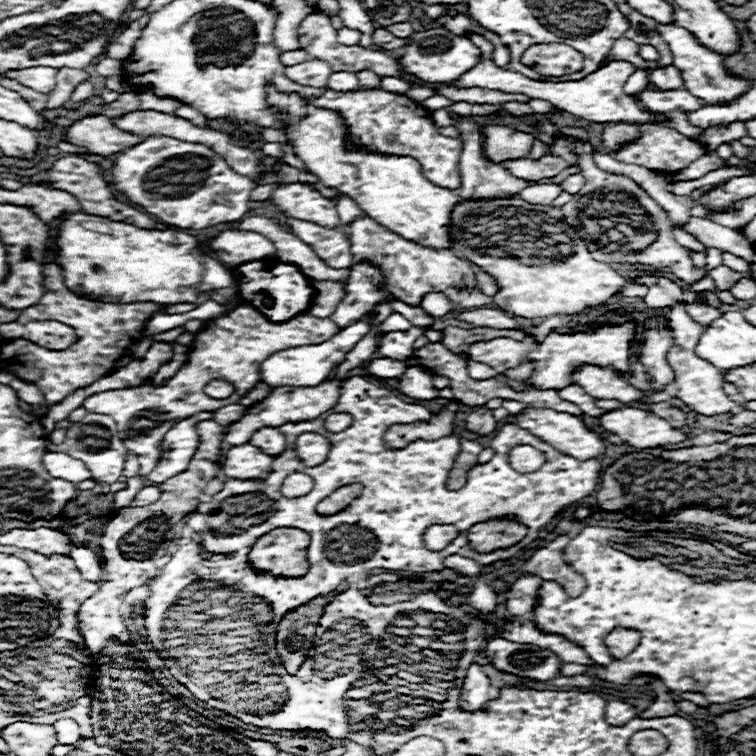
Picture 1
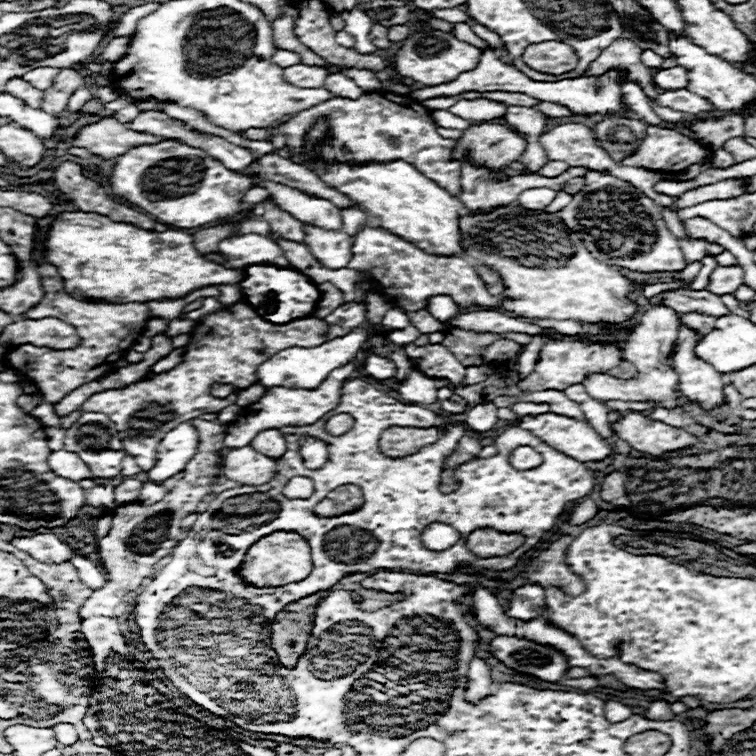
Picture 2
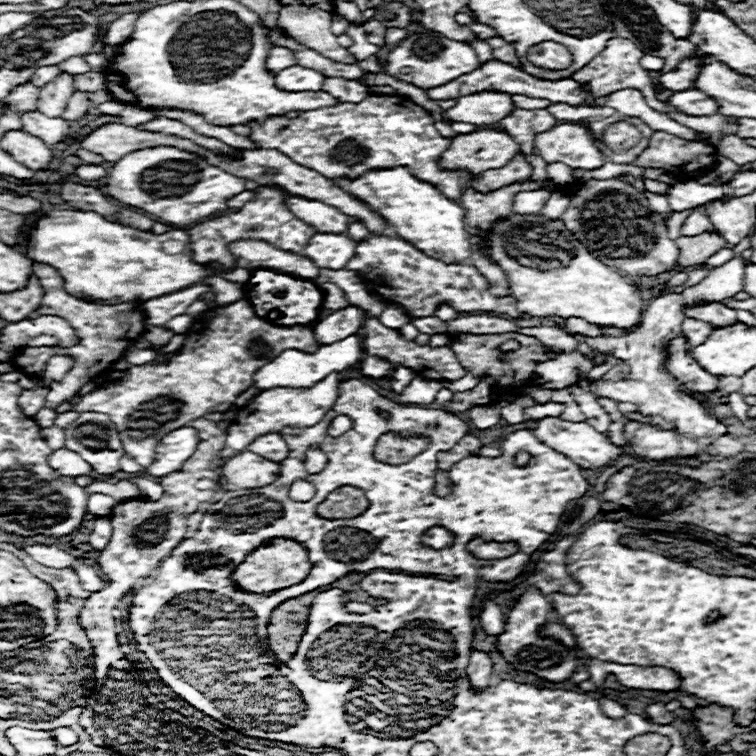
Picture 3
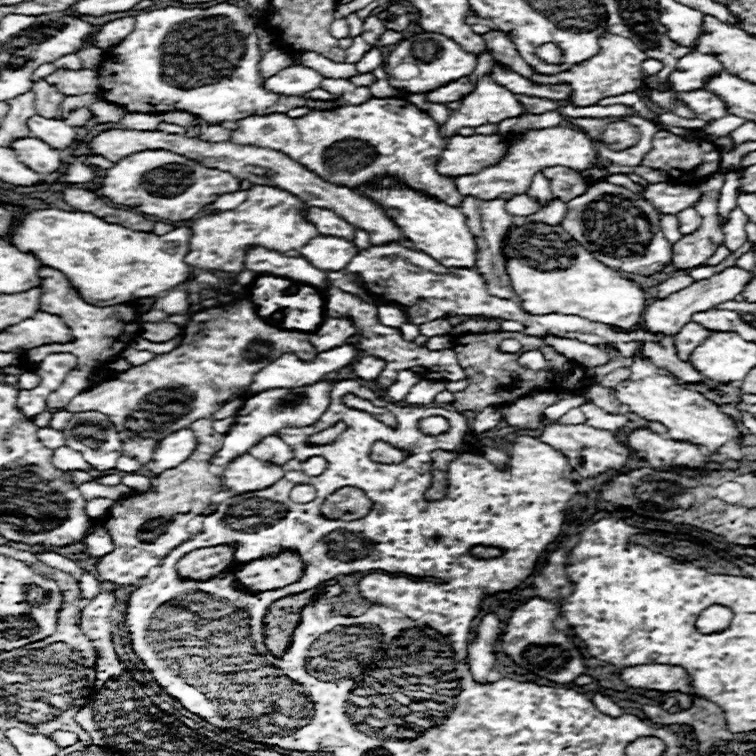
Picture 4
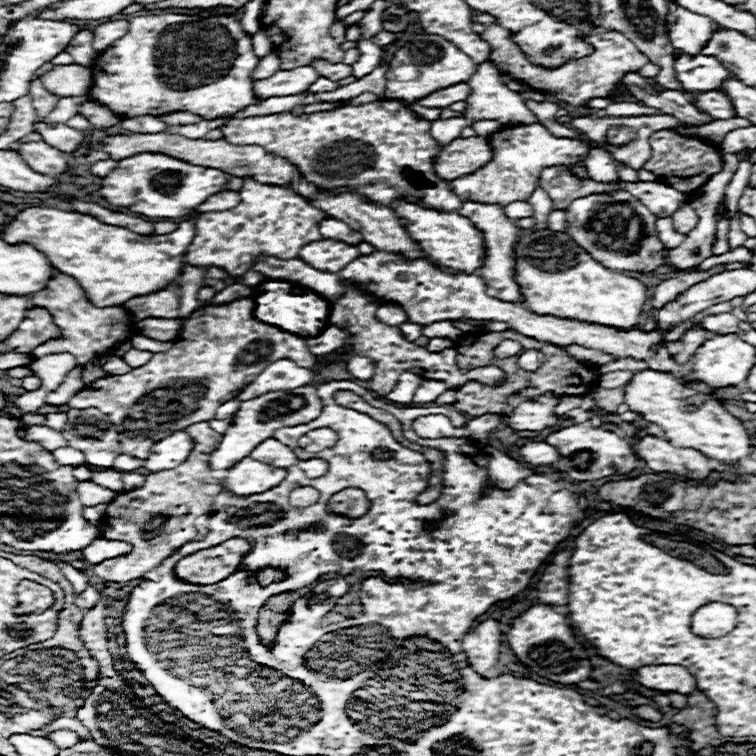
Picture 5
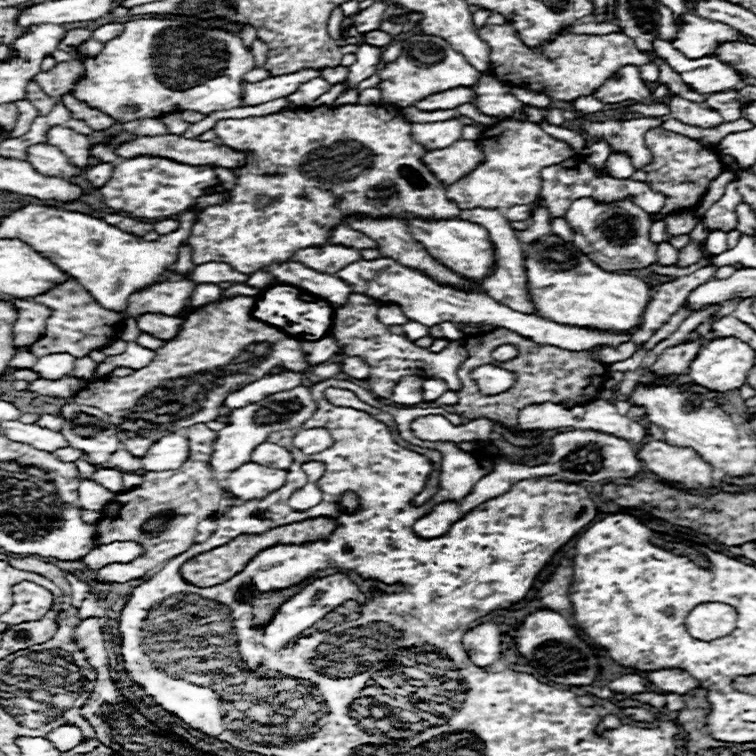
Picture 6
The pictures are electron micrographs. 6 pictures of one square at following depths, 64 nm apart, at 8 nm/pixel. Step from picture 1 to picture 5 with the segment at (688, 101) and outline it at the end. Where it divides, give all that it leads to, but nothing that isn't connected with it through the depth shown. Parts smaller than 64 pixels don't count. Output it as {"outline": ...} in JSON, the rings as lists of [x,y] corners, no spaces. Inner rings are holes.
{"outline":[[[718,90],[694,94],[694,98],[690,102],[696,104],[696,108],[700,108],[700,112],[710,114],[714,120],[724,120],[724,118],[734,116],[734,106],[730,104],[728,96]]]}

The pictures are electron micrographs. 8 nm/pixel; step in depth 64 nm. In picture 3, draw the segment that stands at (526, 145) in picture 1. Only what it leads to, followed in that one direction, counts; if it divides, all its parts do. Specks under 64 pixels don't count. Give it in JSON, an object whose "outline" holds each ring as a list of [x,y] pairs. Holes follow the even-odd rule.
{"outline":[[[484,126],[452,138],[452,148],[444,152],[440,164],[444,164],[444,168],[462,168],[480,174],[490,168],[502,168],[520,150],[520,144],[510,134]]]}

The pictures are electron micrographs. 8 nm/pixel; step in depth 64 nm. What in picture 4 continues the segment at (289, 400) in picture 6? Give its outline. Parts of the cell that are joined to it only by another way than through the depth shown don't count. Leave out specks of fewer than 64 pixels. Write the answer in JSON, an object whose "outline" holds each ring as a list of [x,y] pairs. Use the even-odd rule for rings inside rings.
{"outline":[[[322,380],[312,386],[304,386],[304,388],[290,388],[290,390],[274,388],[274,390],[260,392],[252,398],[246,398],[244,406],[236,412],[236,420],[234,420],[232,428],[224,436],[224,444],[222,444],[220,452],[216,452],[216,456],[214,456],[214,464],[218,464],[218,466],[228,464],[228,460],[234,460],[236,456],[242,456],[244,452],[248,452],[252,448],[252,444],[256,444],[256,440],[262,440],[264,436],[270,436],[272,432],[278,434],[278,430],[282,430],[288,424],[308,426],[308,424],[318,422],[320,416],[330,406],[332,384],[334,384],[332,380]]]}

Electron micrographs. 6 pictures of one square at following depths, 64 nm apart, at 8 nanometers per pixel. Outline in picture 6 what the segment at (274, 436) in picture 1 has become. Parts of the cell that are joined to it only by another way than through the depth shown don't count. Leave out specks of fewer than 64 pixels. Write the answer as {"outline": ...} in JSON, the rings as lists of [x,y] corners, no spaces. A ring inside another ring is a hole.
{"outline":[[[268,440],[254,448],[252,460],[256,460],[258,464],[268,464],[272,468],[284,468],[284,470],[288,470],[294,462],[292,454],[286,448],[278,446],[278,444],[272,444]]]}

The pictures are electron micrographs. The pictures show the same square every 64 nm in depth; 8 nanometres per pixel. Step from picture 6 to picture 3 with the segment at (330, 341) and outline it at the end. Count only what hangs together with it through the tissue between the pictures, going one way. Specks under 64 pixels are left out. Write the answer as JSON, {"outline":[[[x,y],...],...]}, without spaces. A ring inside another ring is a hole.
{"outline":[[[356,306],[336,310],[334,314],[322,318],[320,324],[316,324],[316,340],[320,344],[332,344],[336,340],[344,340],[360,330],[362,320],[364,312]]]}

